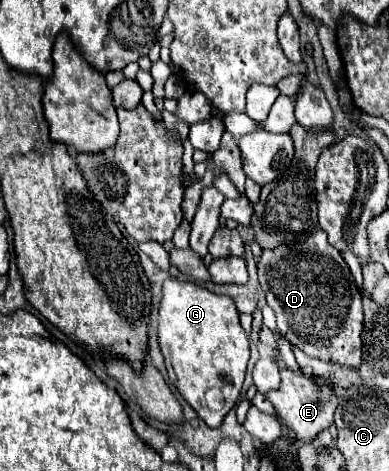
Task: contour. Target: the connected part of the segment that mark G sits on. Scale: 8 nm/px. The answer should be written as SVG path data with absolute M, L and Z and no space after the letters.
M168 278L162 284L158 306L158 344L162 352L170 352L174 368L172 382L184 400L210 428L220 426L222 418L240 396L250 356L248 336L240 326L234 300L214 294L194 282Z

